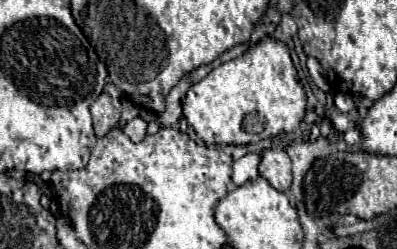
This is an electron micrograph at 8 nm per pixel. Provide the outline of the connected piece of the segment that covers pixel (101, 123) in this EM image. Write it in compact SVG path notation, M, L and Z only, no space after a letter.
M108 93L100 94L100 97L90 107L96 137L104 137L110 129L114 129L118 125L121 110L122 101L120 98L112 98Z

